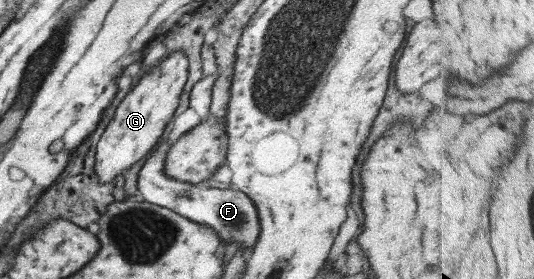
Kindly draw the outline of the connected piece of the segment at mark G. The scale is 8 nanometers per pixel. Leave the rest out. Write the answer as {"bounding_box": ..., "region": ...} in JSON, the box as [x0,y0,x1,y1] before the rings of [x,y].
{"bounding_box":[94,51,189,183],"region":[[[174,51],[156,66],[139,71],[136,84],[114,108],[114,117],[98,140],[94,169],[99,183],[110,183],[122,171],[127,171],[146,154],[152,153],[152,147],[156,148],[166,125],[174,117],[188,74],[189,59],[183,51]]]}

